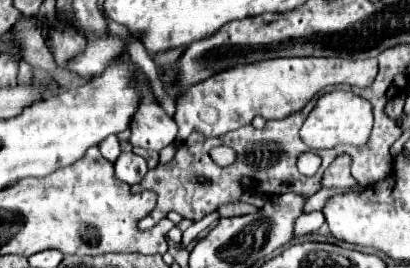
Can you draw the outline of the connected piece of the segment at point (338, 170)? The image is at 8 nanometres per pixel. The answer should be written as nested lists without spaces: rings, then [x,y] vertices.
[[[342,153],[338,155],[330,167],[324,173],[324,181],[322,187],[352,187],[356,181],[350,175],[350,165],[352,165],[352,157]]]

